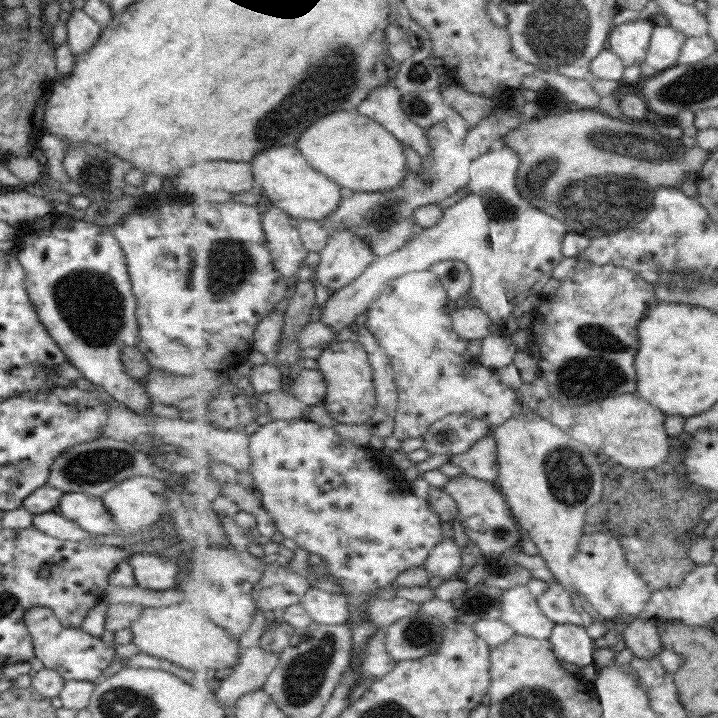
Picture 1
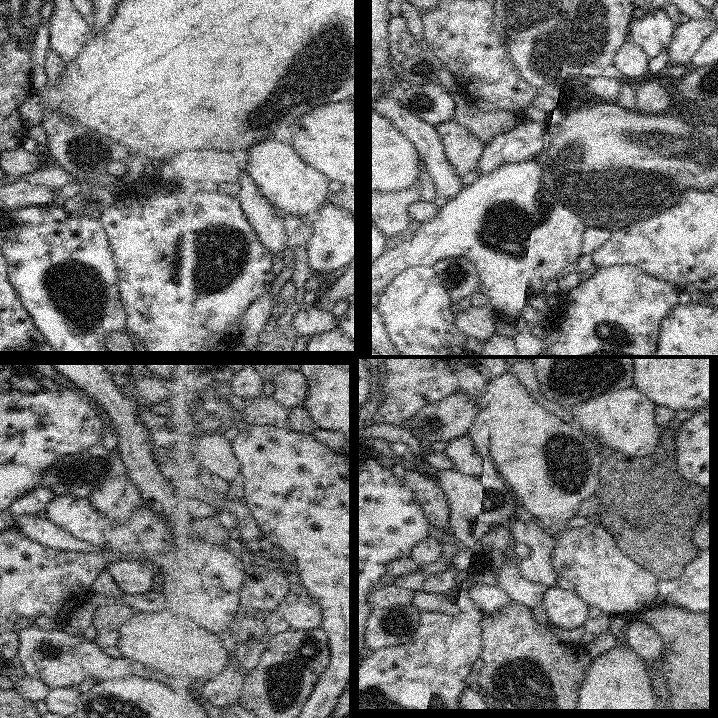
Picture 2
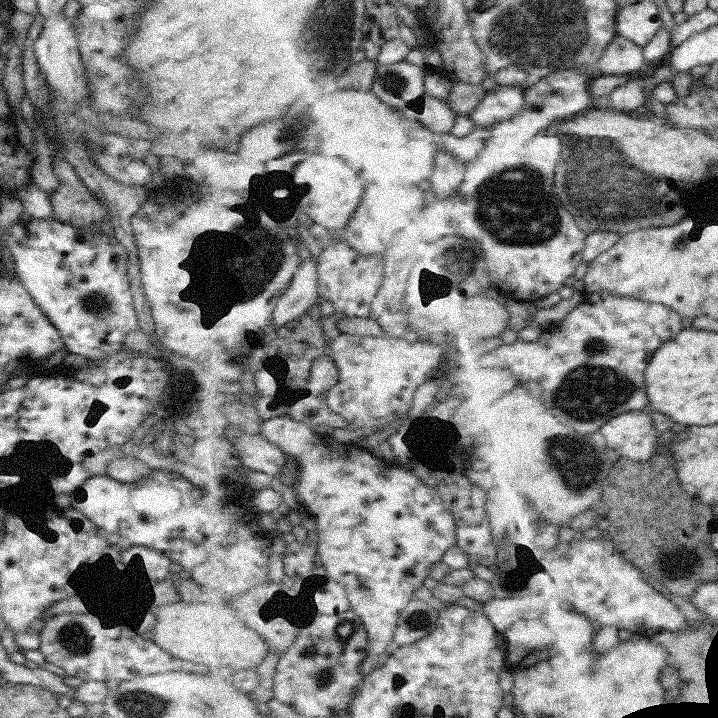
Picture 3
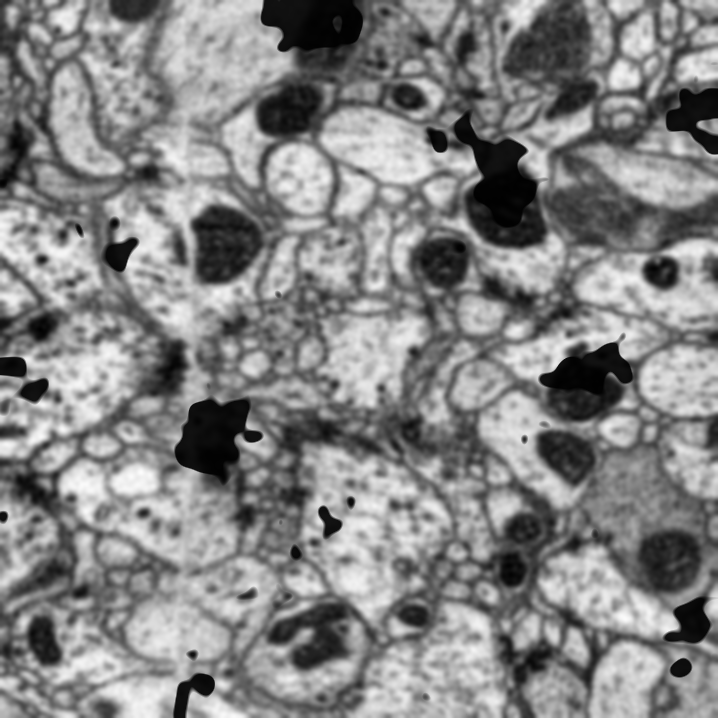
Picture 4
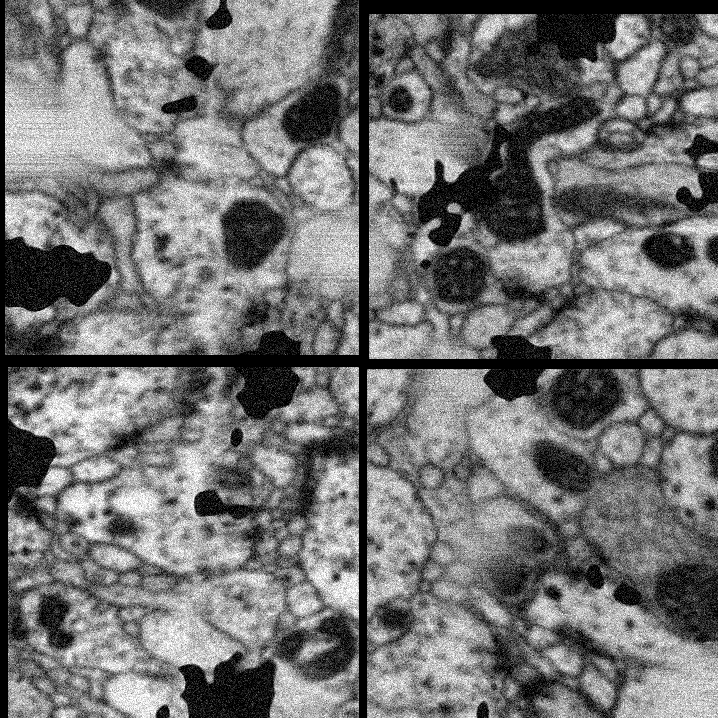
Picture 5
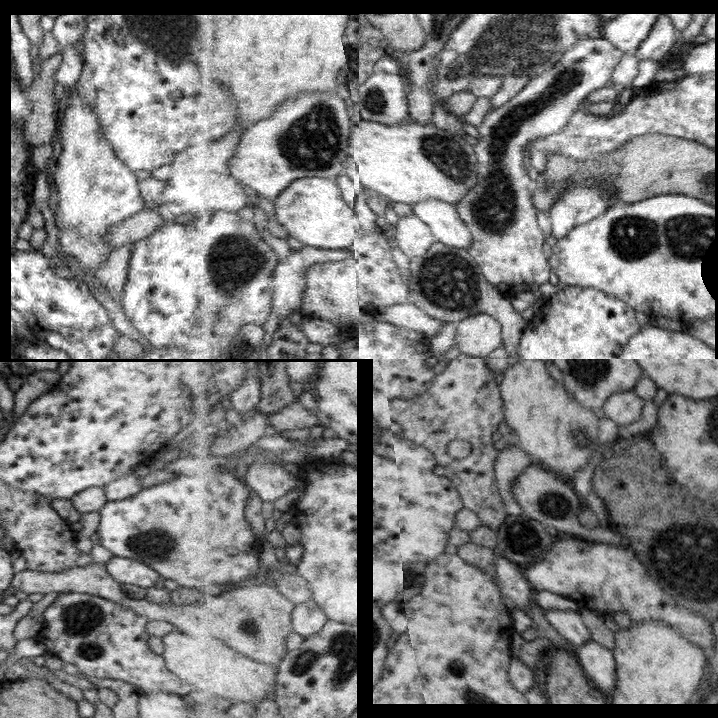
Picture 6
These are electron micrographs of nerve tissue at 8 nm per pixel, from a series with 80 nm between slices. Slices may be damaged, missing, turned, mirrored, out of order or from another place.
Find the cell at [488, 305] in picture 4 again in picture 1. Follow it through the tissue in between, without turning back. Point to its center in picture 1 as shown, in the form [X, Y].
[472, 323]

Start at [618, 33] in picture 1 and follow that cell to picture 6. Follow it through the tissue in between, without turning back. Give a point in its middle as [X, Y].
[632, 29]

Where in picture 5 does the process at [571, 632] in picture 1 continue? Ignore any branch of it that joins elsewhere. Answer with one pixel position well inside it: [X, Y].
[602, 693]

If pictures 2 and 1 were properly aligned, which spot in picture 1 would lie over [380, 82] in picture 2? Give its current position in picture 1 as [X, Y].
[375, 87]

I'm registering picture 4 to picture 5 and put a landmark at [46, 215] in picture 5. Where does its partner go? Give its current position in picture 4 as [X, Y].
[24, 218]

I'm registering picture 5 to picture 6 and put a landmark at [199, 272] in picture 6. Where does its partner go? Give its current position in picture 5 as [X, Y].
[215, 230]

